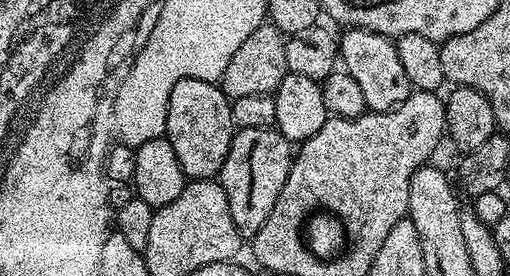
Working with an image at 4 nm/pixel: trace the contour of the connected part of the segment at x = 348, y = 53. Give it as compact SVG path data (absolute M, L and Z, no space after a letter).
M348 28L345 33L338 40L338 56L350 78L355 78L358 86L362 86L367 111L372 114L388 112L406 102L414 89L410 78L406 78L406 70L402 70L395 43L389 37L365 28Z

